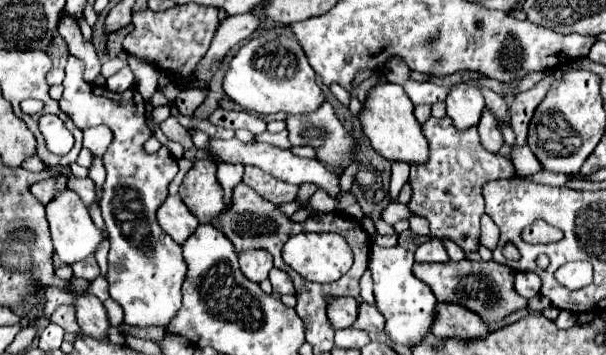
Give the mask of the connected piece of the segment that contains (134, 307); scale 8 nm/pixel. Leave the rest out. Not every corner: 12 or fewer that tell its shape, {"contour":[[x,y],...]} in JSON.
{"contour":[[68,55],[60,109],[114,133],[100,199],[110,297],[166,325],[186,263],[160,229],[178,163],[152,155],[136,87],[86,83]]}

